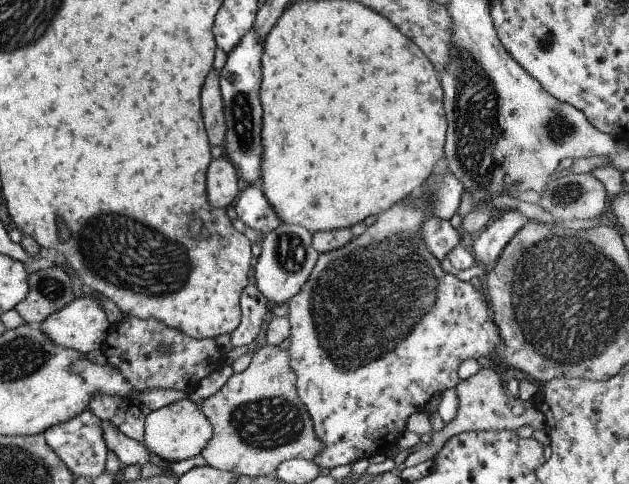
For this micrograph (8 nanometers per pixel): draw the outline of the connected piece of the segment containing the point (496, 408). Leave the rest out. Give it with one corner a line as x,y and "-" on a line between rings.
480,367
477,372
454,387
457,396
457,411
455,417
444,424
439,431
430,434
430,441
426,446
408,454
402,455
401,462
405,467
412,467
418,463
431,459
452,435
468,431
481,430
516,430
519,427
544,429
544,415
535,407
533,401
523,401
505,394
505,388
497,372

